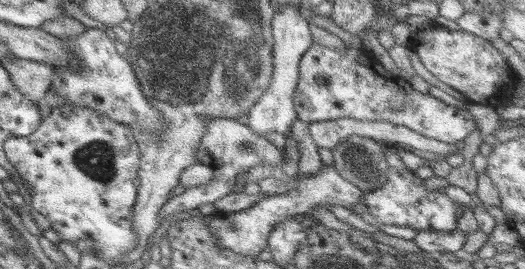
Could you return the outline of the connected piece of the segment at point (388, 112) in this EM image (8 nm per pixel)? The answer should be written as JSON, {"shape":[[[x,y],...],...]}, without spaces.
{"shape":[[[312,43],[301,55],[297,79],[292,104],[296,119],[305,125],[338,117],[386,121],[447,145],[461,144],[476,129],[467,110],[446,105],[429,94],[413,90],[406,82],[397,81],[369,52],[357,50],[353,45],[346,45],[343,51],[333,51]]]}

